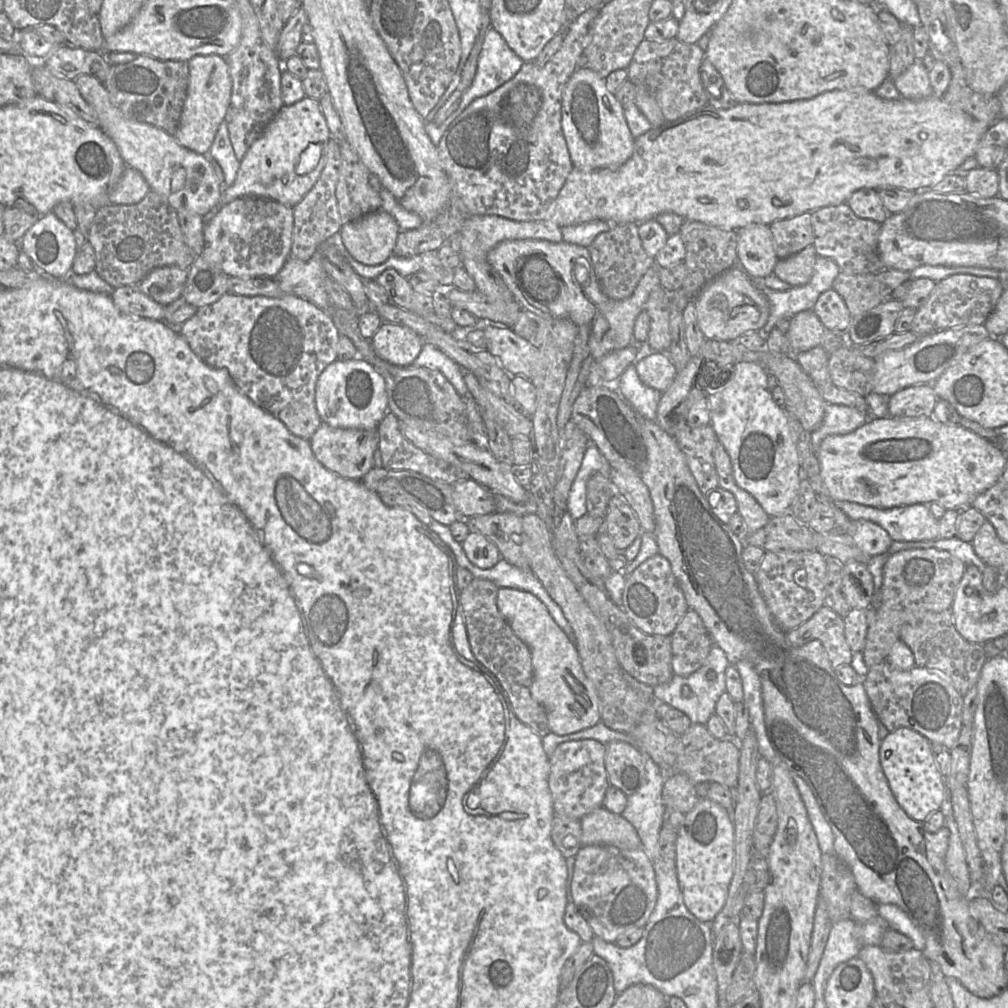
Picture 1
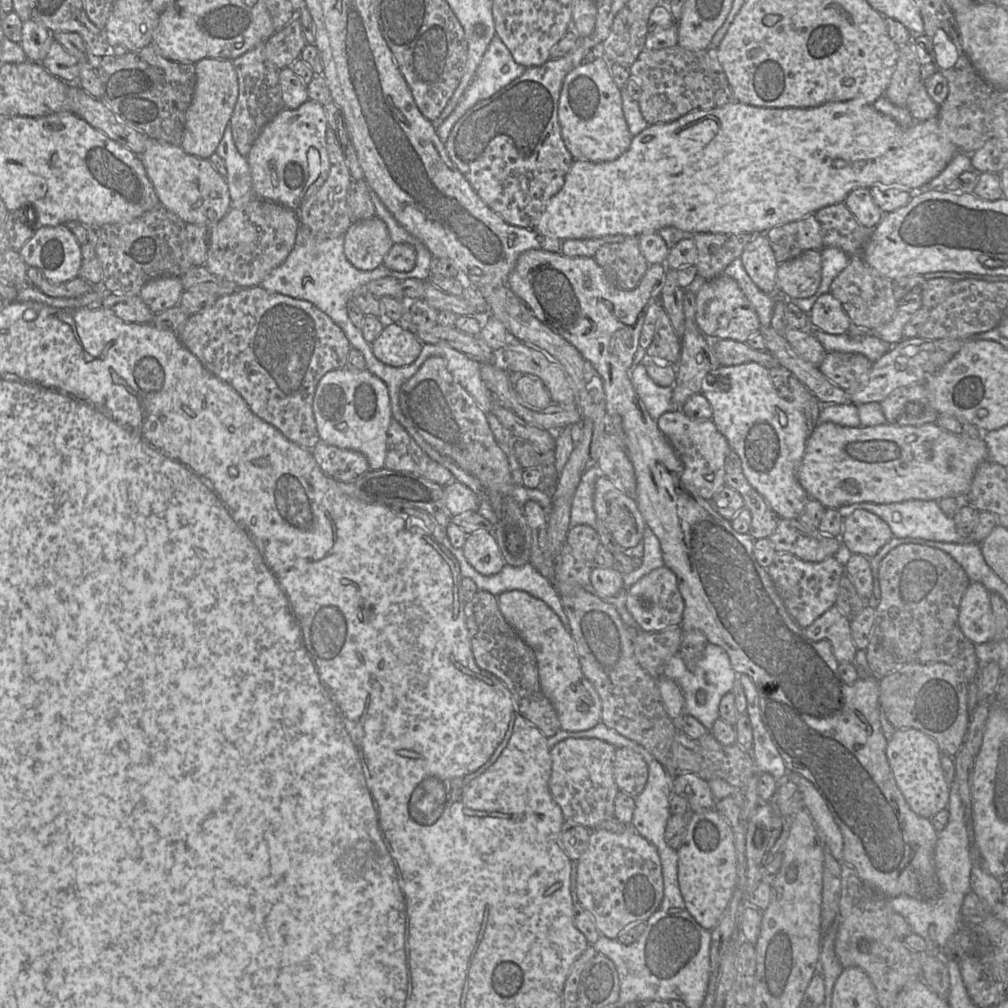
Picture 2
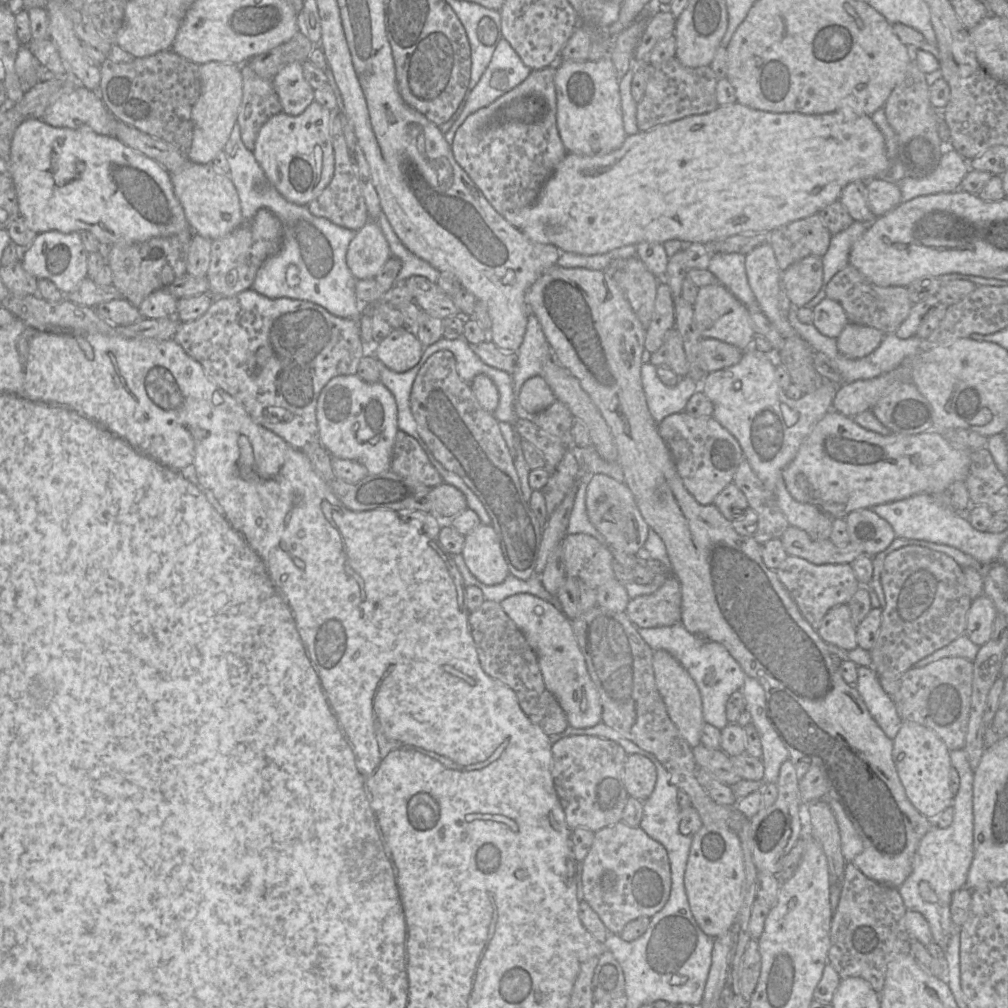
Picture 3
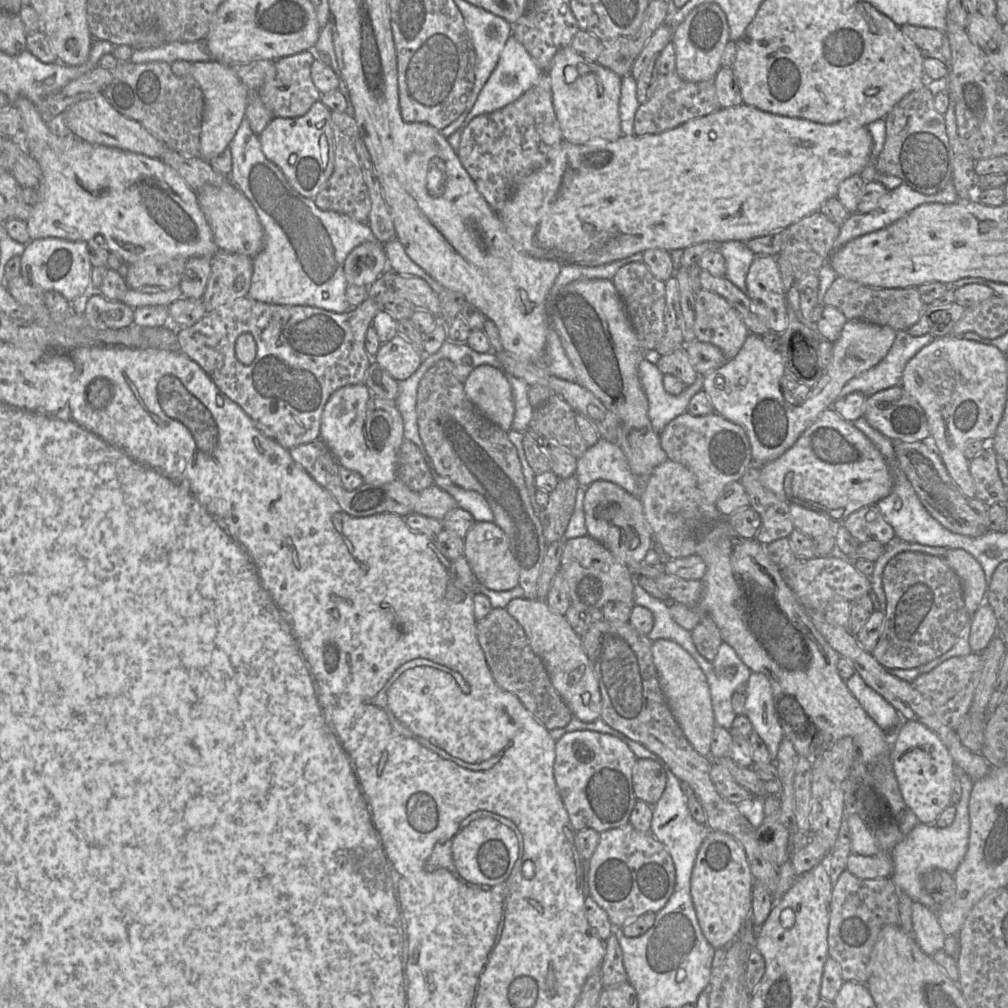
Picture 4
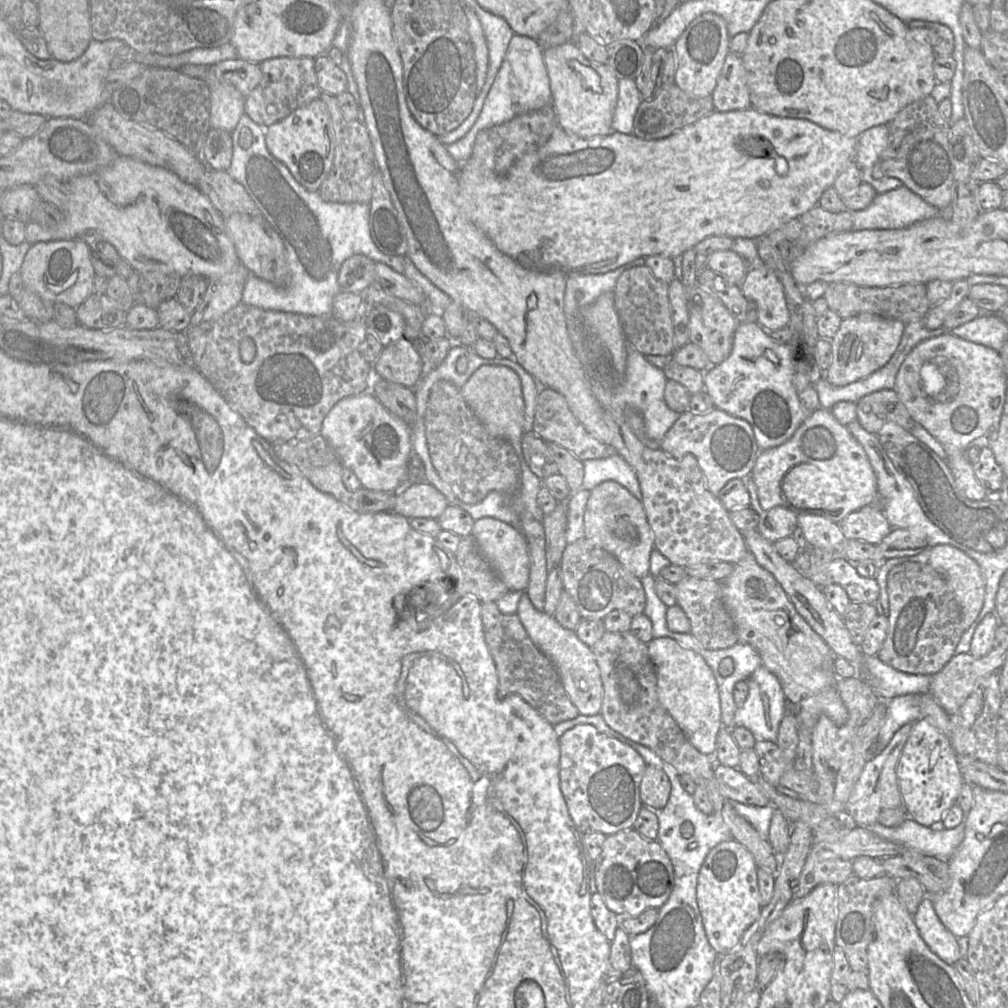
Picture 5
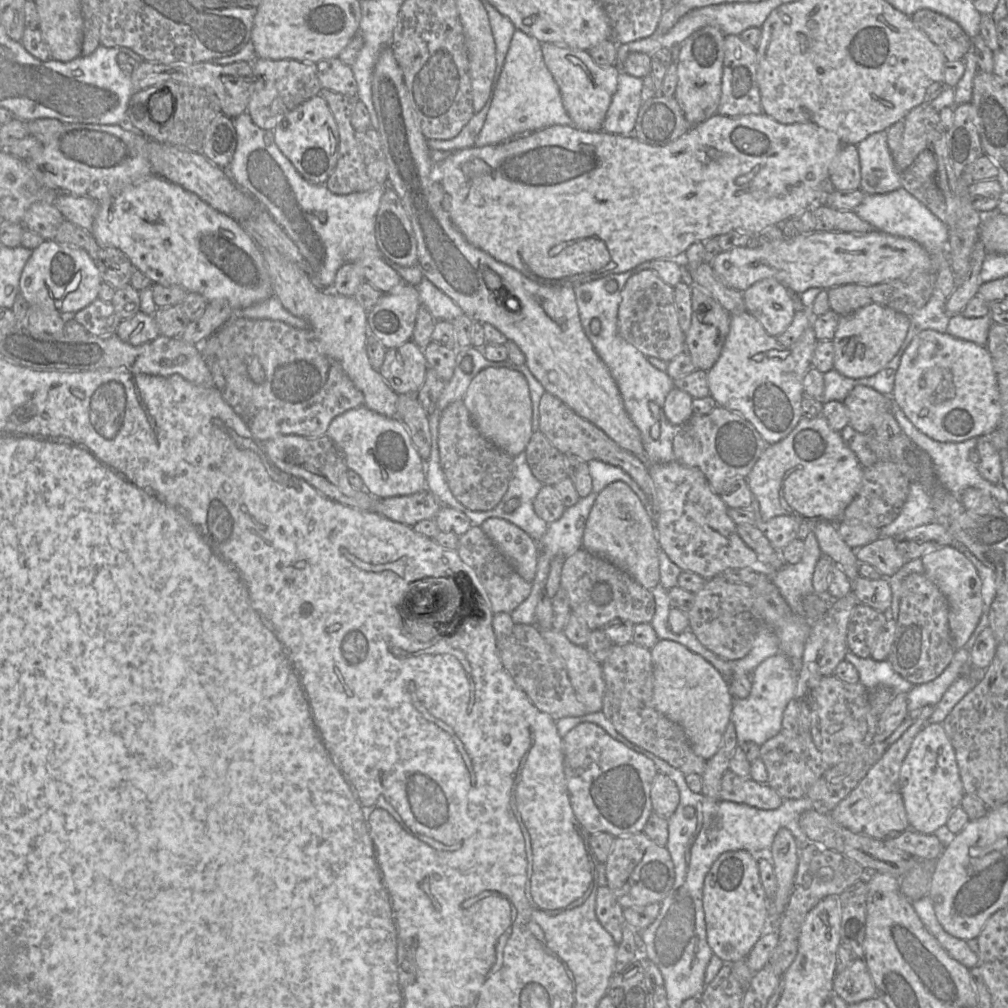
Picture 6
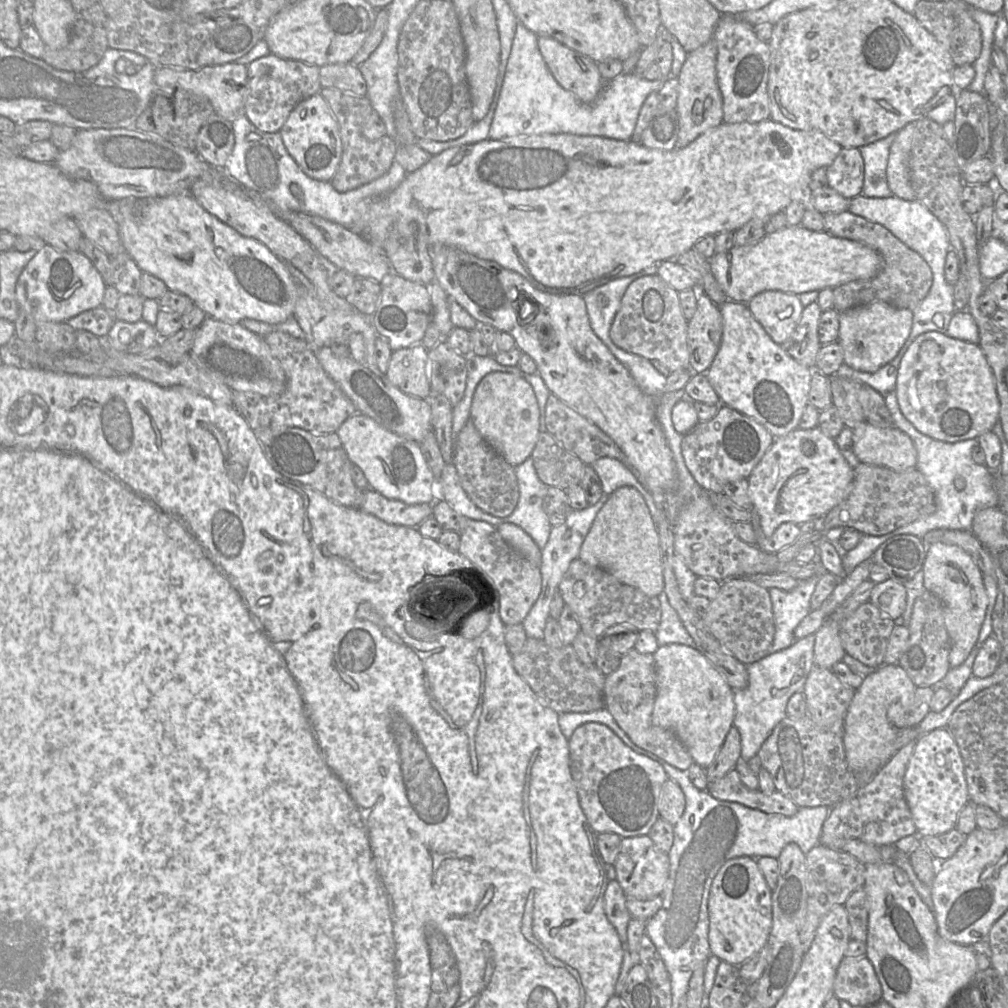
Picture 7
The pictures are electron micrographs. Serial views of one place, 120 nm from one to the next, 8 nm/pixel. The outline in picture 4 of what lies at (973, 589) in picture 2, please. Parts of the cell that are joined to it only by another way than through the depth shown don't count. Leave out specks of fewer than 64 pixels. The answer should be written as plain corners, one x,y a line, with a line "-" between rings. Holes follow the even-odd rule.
983,602
971,616
969,644
974,653
983,652
998,634
998,622
988,603

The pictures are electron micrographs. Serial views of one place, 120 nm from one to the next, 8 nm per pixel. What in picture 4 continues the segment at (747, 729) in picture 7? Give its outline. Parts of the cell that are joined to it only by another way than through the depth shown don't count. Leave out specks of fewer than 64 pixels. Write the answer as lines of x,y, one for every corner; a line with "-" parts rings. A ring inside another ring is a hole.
752,672
745,685
747,699
743,714
748,717
753,730
766,744
770,758
775,762
784,736
775,715
771,684
764,674

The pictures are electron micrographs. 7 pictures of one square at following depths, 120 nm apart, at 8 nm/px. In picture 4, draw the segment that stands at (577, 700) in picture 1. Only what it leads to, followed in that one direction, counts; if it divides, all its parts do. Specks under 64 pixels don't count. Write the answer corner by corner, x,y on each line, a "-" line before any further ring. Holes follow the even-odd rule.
524,597
511,600
505,609
523,628
533,652
541,659
555,690
573,716
583,722
599,719
601,694
598,680
580,636
565,616
553,612
545,600

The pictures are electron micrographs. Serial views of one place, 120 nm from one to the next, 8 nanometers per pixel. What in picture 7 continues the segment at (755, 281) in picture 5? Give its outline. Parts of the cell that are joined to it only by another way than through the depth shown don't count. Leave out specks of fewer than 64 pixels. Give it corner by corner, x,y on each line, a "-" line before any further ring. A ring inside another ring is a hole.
781,291
761,292
747,306
754,318
779,345
795,331
804,309
797,295

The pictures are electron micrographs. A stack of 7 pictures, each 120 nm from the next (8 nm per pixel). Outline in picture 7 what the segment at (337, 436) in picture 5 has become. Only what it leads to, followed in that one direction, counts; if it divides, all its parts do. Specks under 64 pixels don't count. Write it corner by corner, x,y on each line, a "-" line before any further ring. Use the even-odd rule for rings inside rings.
362,413
350,416
336,433
351,463
362,470
370,489
407,504
432,504
442,499
436,492
436,479
415,441
387,430

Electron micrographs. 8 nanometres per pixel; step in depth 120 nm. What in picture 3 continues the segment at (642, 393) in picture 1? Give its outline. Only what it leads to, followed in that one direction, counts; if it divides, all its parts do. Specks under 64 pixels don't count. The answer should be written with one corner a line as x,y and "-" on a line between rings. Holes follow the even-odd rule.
649,363
641,366
641,380
649,412
657,424
671,414
684,411
690,397
700,389
700,383
688,376
681,377
675,386
666,386
657,375
657,367

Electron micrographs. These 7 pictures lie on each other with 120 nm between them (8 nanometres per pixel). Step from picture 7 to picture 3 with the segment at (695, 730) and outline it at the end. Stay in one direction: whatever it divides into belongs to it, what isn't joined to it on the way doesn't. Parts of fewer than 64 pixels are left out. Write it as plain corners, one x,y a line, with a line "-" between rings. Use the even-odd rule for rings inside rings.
665,650
653,652
653,670
658,692
663,699
671,721
687,744
691,748
697,747
701,744
700,737
704,724
702,699
697,685
682,665

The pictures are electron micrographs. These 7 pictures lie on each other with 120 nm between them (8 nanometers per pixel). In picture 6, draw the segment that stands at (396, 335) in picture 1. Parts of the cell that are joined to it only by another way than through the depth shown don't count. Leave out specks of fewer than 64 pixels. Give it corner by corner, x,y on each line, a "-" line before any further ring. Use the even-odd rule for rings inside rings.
411,340
386,350
379,373
397,394
416,394
424,382
427,369
422,348

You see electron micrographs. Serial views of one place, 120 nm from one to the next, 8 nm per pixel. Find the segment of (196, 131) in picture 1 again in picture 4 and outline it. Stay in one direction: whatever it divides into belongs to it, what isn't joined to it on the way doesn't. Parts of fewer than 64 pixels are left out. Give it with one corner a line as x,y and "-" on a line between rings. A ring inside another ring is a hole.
216,60
174,61
171,71
177,76
191,76
200,85
204,97
204,110
200,134
200,157
210,162
220,155
234,138
249,102
249,89
241,82
230,65

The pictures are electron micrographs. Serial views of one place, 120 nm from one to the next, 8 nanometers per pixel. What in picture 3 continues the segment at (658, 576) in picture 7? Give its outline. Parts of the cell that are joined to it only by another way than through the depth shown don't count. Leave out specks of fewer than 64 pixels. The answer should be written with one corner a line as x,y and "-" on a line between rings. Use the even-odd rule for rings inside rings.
595,474
587,486
586,509
590,522
605,537
611,550
635,555
645,544
649,526
641,515
634,495
625,484
605,474

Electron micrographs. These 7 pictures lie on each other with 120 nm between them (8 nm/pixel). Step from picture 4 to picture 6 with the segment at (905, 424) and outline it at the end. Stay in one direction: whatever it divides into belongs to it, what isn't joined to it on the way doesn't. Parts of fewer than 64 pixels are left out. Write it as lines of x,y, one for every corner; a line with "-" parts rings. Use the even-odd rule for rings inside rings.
856,385
843,400
849,418
848,424
860,433
871,432
873,420
883,412
892,411
891,396
880,394
871,387

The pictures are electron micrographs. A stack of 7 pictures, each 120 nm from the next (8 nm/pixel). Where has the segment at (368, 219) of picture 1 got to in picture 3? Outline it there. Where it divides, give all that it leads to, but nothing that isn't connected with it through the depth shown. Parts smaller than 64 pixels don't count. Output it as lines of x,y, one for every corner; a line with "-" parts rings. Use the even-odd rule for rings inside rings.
369,220
350,242
346,261
357,280
375,278
391,257
389,244
377,221

